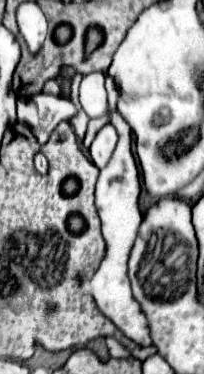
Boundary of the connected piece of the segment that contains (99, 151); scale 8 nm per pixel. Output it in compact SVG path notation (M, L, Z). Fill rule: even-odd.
M114 125L102 127L100 133L96 135L96 139L92 141L88 151L90 151L90 157L92 157L92 161L98 169L106 167L106 163L110 161L110 157L114 153L114 147L116 147L116 141L118 141L118 133L116 133Z

